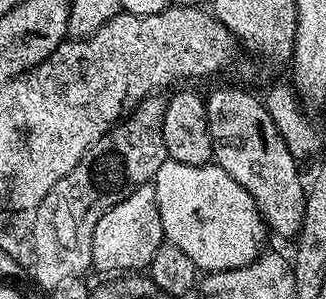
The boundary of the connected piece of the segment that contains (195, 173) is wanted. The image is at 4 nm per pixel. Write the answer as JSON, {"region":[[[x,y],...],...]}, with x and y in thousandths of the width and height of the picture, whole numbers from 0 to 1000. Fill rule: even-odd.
{"region":[[[515,535],[491,559],[482,589],[466,599],[466,619],[479,642],[479,682],[491,696],[491,749],[497,753],[497,779],[506,806],[540,816],[540,829],[558,833],[561,843],[589,866],[589,883],[607,890],[610,906],[721,903],[739,890],[761,886],[764,876],[779,876],[791,866],[794,849],[807,846],[804,769],[810,783],[810,746],[804,739],[804,712],[785,696],[773,656],[761,656],[761,642],[755,642],[748,629],[736,629],[736,615],[724,615],[724,602],[712,602],[712,589],[699,589],[699,575],[687,575],[687,562],[675,562],[666,548],[580,555],[577,548],[552,548],[549,542],[525,542]]]}

